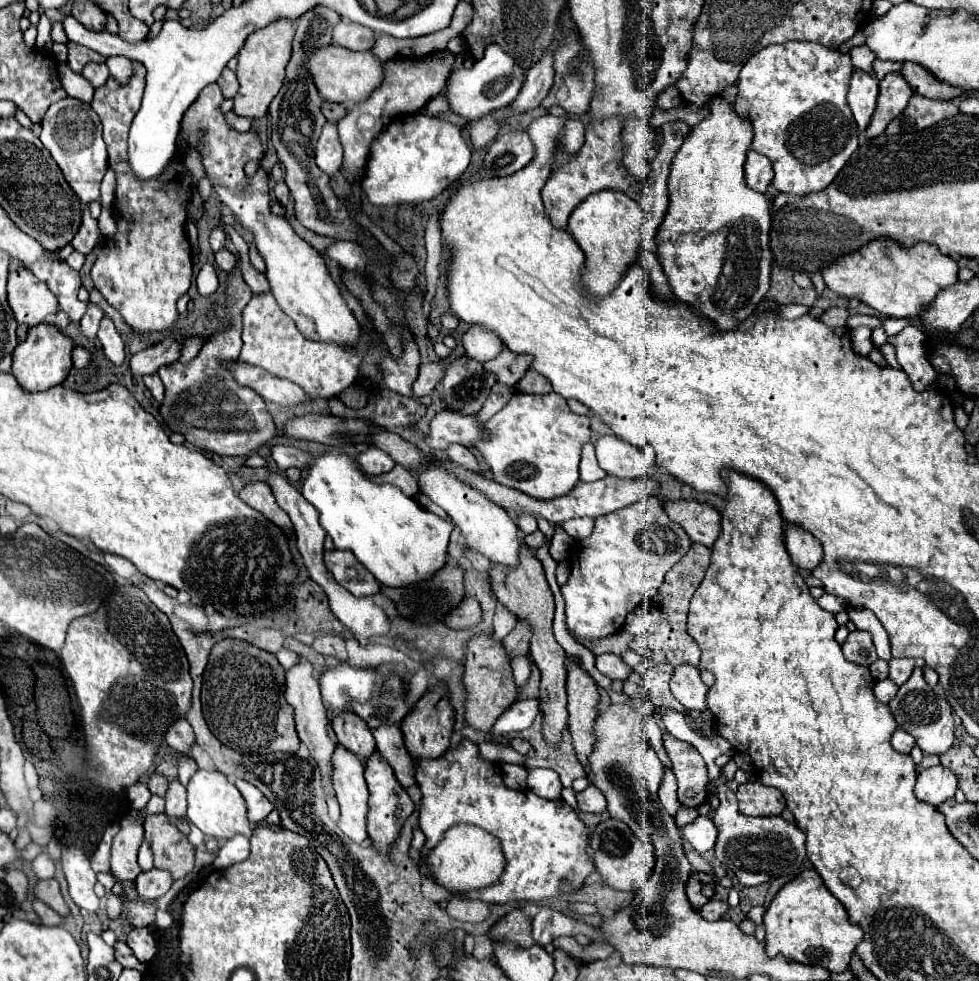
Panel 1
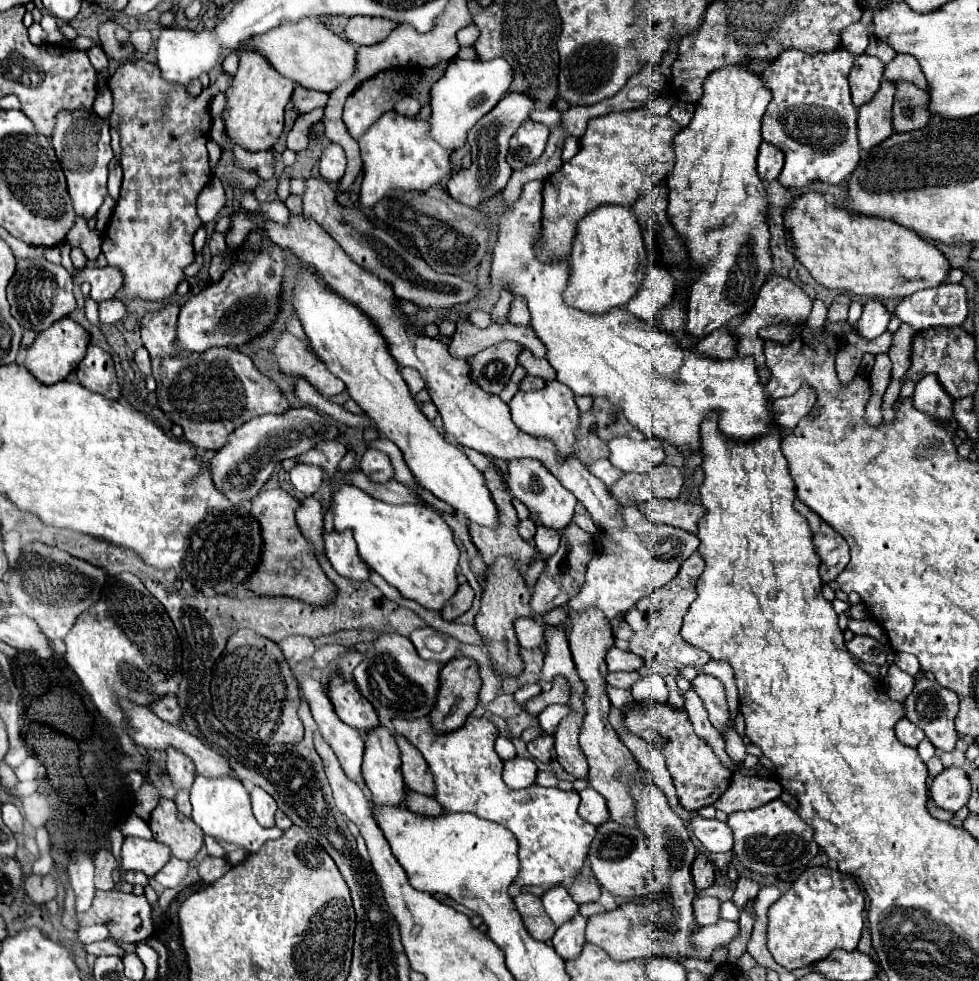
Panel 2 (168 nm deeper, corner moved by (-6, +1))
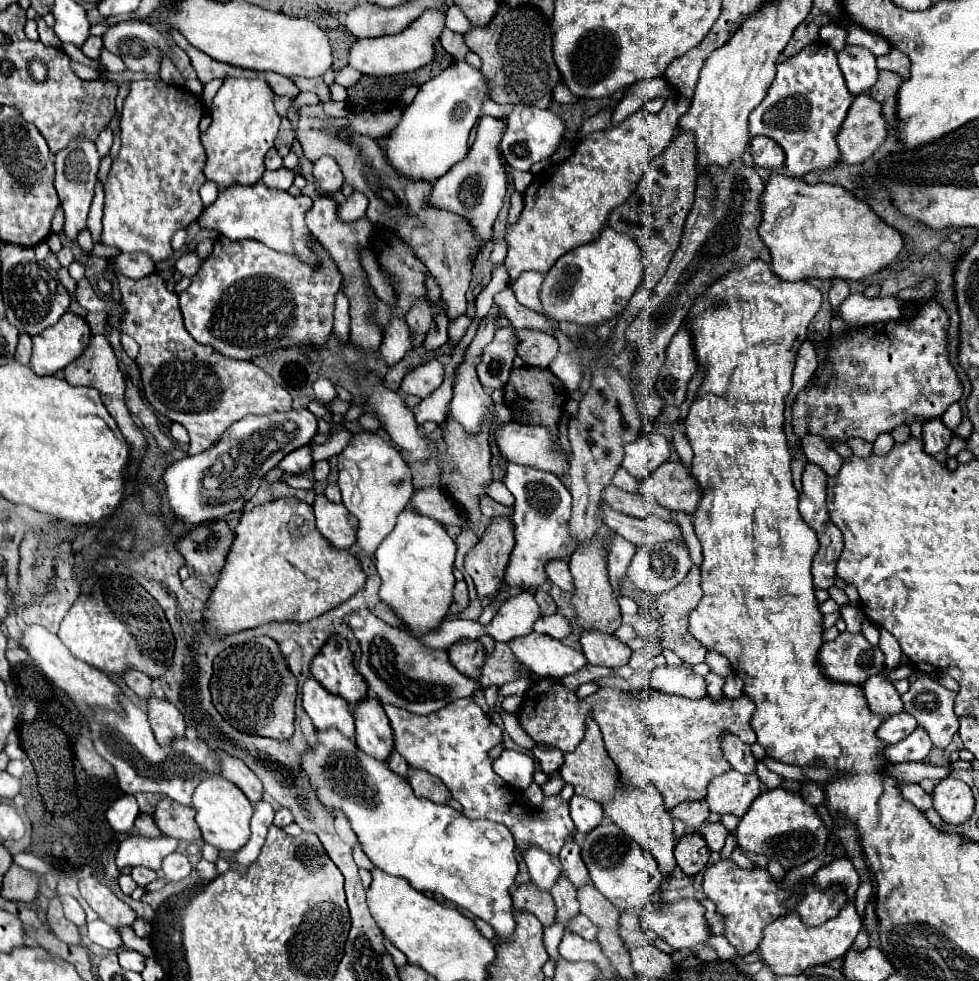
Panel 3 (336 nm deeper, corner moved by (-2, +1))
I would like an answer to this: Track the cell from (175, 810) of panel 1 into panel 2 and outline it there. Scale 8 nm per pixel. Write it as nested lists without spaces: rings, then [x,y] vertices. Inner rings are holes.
[[[168,750],[168,760],[166,760],[166,768],[168,768],[168,774],[170,774],[170,780],[172,780],[172,786],[174,790],[190,790],[192,788],[192,782],[194,782],[194,764],[188,762],[188,758],[178,752],[178,750]]]

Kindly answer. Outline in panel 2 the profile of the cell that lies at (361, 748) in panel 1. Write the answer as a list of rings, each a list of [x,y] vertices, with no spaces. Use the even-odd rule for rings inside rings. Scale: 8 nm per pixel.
[[[332,674],[328,698],[334,704],[338,718],[348,726],[356,728],[360,734],[368,734],[370,730],[380,726],[372,704],[358,692],[352,682],[346,682],[340,676]]]

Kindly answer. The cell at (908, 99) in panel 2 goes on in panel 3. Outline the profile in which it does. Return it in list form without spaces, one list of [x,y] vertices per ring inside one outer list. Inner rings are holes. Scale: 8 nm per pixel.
[[[880,70],[878,82],[866,92],[870,98],[876,98],[876,102],[880,102],[884,120],[888,124],[896,122],[896,92],[898,92],[900,84],[902,84],[902,78],[898,74]]]

